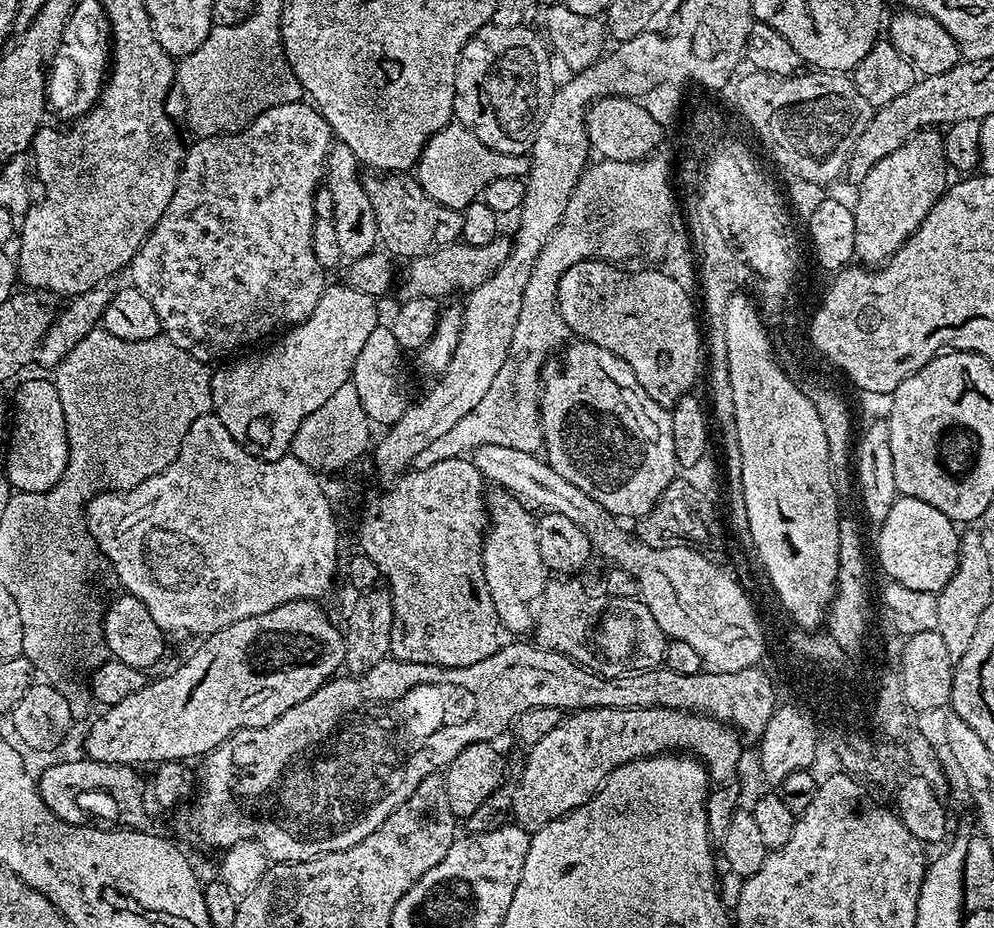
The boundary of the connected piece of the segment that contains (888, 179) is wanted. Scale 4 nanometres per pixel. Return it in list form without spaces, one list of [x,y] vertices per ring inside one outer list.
[[[936,130],[915,132],[892,154],[886,154],[882,162],[869,167],[865,172],[864,181],[860,184],[860,193],[856,196],[856,204],[854,203],[855,259],[864,266],[880,266],[907,242],[945,191],[944,175],[949,175],[950,169],[944,162],[943,135]]]

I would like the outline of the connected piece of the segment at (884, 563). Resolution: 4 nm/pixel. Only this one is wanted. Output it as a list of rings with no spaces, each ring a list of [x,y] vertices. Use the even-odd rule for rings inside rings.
[[[900,496],[890,507],[886,520],[878,525],[876,556],[889,581],[910,586],[910,590],[939,594],[956,572],[960,557],[961,533],[957,525],[942,510],[934,510],[930,502]]]

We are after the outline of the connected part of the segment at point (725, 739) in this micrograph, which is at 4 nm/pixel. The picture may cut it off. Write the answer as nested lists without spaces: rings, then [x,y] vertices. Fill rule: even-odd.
[[[581,708],[565,715],[542,742],[527,749],[520,781],[514,784],[511,819],[525,830],[535,830],[573,812],[595,796],[604,779],[618,766],[626,766],[631,760],[646,760],[650,756],[687,754],[700,761],[708,776],[716,782],[731,781],[740,764],[742,740],[731,727],[711,716],[679,712],[673,708]]]

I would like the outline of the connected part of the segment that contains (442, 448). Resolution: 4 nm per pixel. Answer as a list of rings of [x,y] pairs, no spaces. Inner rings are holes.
[[[496,381],[486,390],[485,397],[449,431],[426,446],[412,459],[411,469],[426,469],[437,462],[467,455],[482,445],[498,445],[526,453],[537,453],[543,447],[540,418],[541,386],[534,386],[534,410],[502,410],[502,394],[496,394]]]

